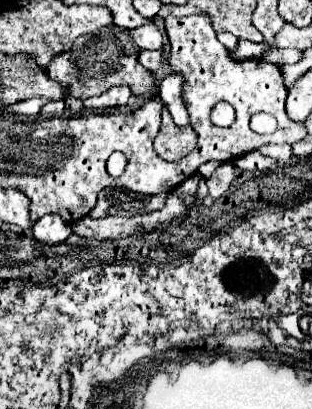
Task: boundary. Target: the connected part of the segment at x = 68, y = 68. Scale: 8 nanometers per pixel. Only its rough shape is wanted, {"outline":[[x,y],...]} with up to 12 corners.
{"outline":[[128,31],[80,35],[46,73],[88,99],[114,85],[150,93]]}

